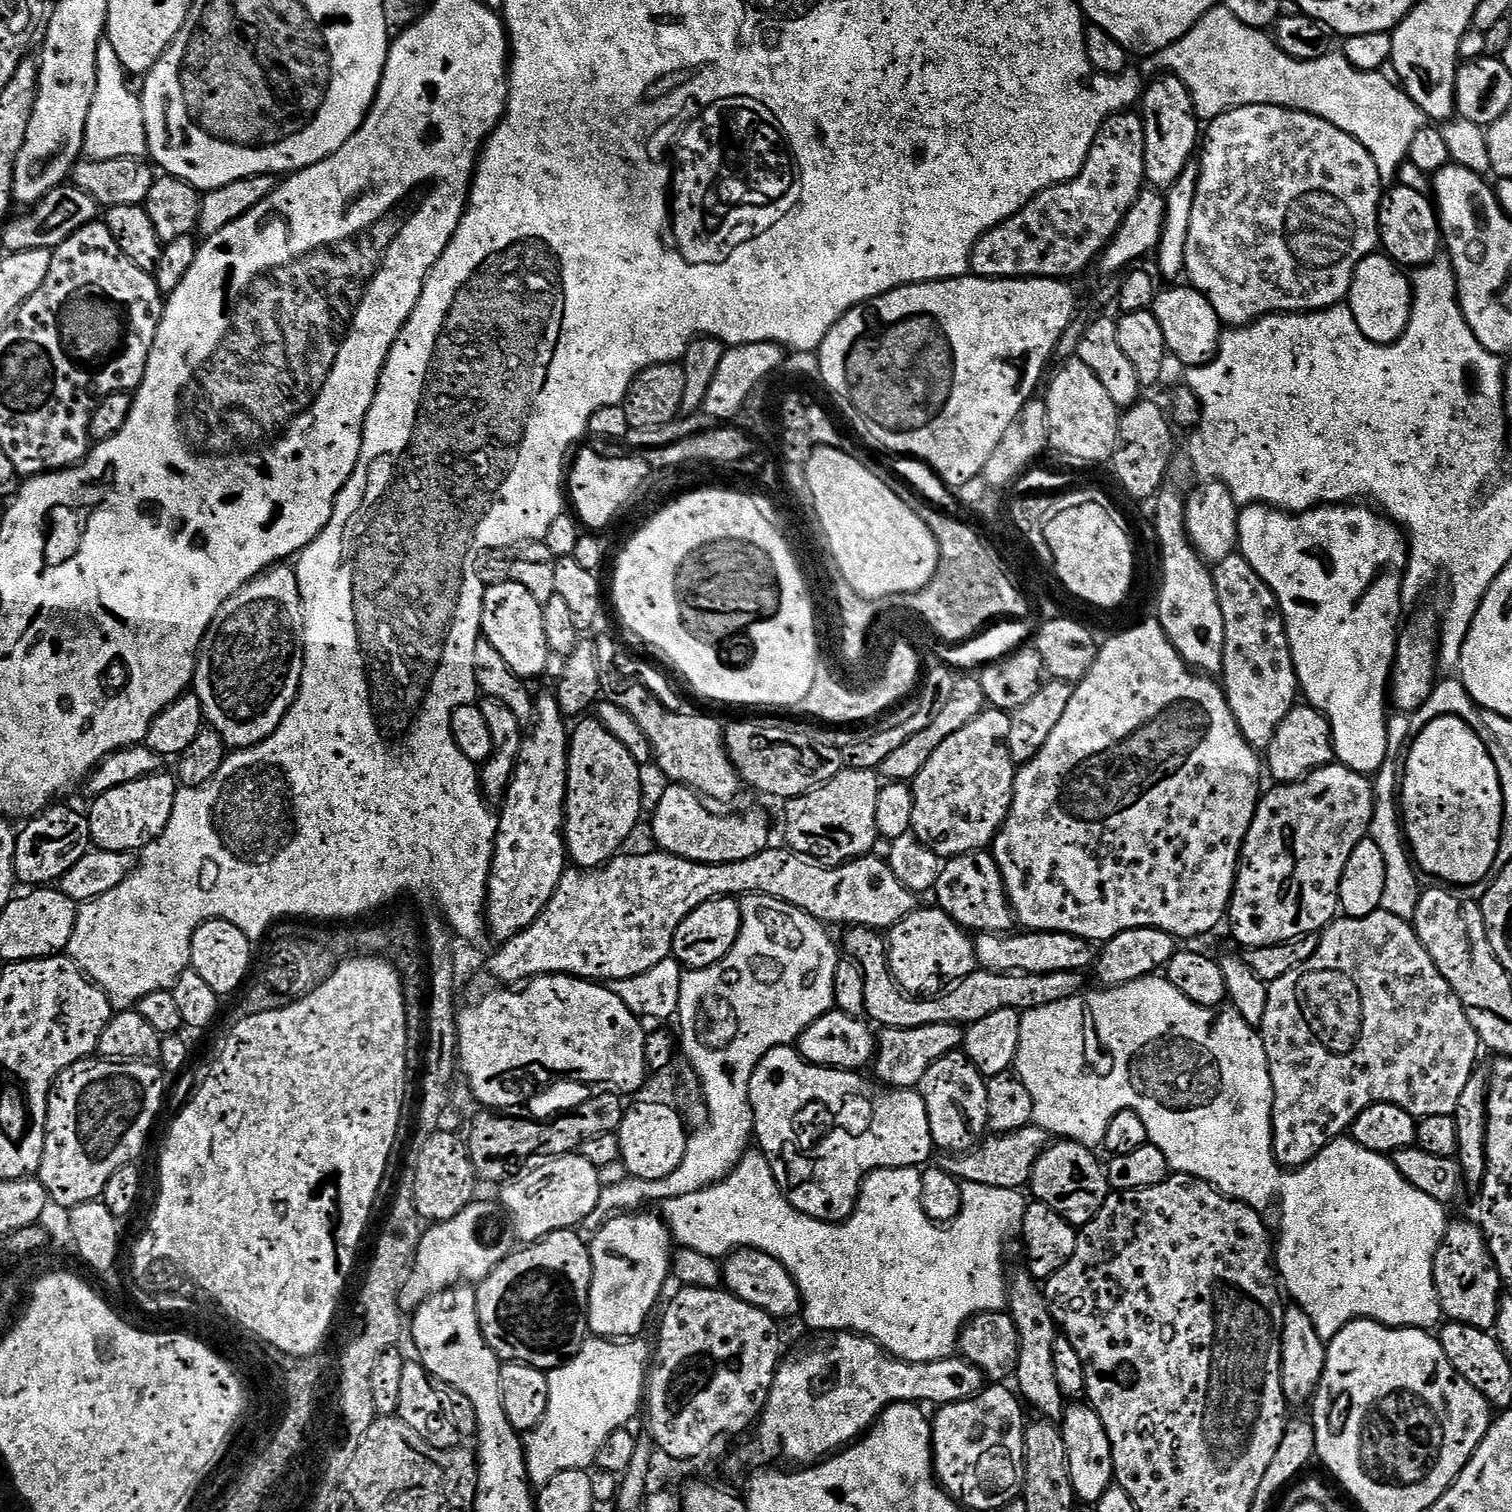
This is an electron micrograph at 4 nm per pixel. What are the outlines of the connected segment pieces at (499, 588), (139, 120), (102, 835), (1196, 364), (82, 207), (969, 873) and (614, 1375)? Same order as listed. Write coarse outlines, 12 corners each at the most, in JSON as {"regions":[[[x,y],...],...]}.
{"regions":[[[518,582],[483,589],[480,630],[525,682],[552,653],[544,606]],[[101,43],[86,118],[89,160],[144,158],[140,97],[114,46]],[[175,775],[95,797],[93,845],[136,852],[166,830]],[[1164,287],[1150,310],[1169,357],[1209,364],[1222,325],[1194,287]],[[50,190],[3,225],[5,253],[51,248],[95,224],[95,198]],[[991,851],[945,859],[935,903],[973,933],[1013,931]],[[589,1338],[548,1372],[529,1481],[591,1469],[641,1411],[644,1338]]]}

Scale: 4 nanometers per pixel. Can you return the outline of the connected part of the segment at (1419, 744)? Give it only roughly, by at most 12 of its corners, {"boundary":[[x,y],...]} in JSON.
{"boundary":[[1439,716],[1402,764],[1402,831],[1421,873],[1497,867],[1498,766]]}

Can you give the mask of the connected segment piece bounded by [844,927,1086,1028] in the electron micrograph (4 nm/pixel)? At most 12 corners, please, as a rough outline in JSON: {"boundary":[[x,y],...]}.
{"boundary":[[877,929],[845,932],[880,1028],[967,1026],[1085,991],[1084,972],[977,970],[917,998],[892,977]]}

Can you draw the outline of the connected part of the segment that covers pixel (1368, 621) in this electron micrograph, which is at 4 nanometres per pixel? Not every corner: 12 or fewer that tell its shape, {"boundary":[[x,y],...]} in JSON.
{"boundary":[[1356,502],[1250,504],[1278,598],[1336,760],[1388,756],[1408,541]]}

